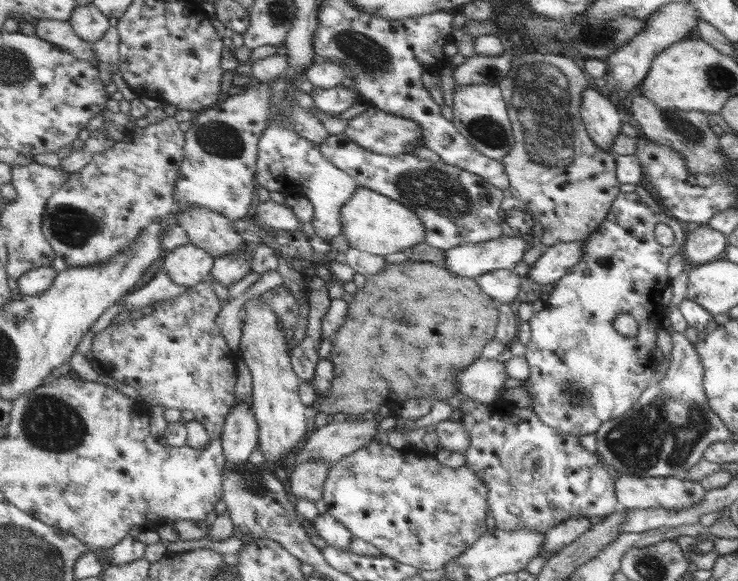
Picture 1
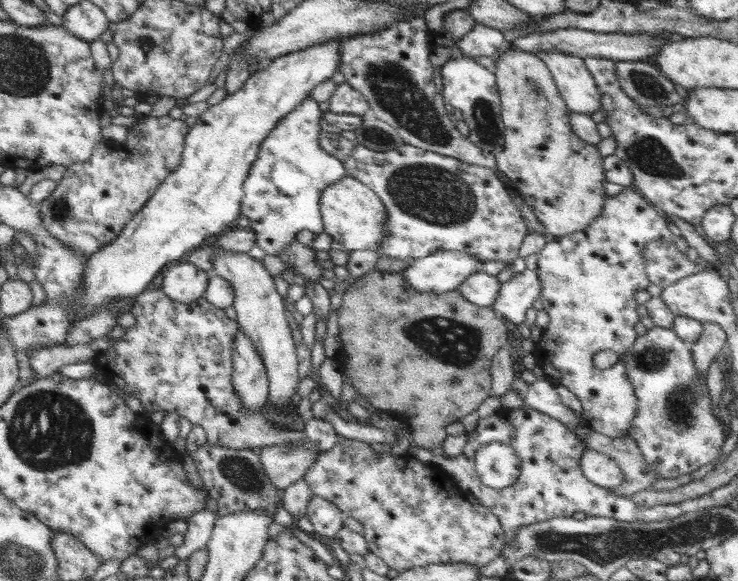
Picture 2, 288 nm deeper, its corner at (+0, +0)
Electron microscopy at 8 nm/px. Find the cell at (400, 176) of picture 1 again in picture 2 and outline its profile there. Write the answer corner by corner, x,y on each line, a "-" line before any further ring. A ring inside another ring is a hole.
355,142
347,158
341,160
347,174
361,184
369,186
385,204
389,212
389,238
379,250
381,256
397,256
401,260
417,260
439,250
465,250
473,252
481,262
505,262
511,264
519,256
519,246
529,234
527,224
519,210
511,204
507,196
507,186
487,168
477,168
461,164
449,156
439,156
435,152
423,152
421,148
403,144
397,150
373,152
363,144

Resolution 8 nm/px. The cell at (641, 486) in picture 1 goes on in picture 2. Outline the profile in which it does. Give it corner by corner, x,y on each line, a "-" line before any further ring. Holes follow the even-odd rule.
587,448
581,456
581,472
591,484
611,492
617,488
623,488
623,484
627,482
623,476
623,470
609,456

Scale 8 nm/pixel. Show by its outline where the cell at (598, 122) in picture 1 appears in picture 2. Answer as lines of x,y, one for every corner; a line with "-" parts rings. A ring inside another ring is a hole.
561,52
537,54
537,58
541,58
547,64
553,82
557,84
557,90
569,112
585,116
591,116
599,110
603,112
601,92
581,58
567,56

